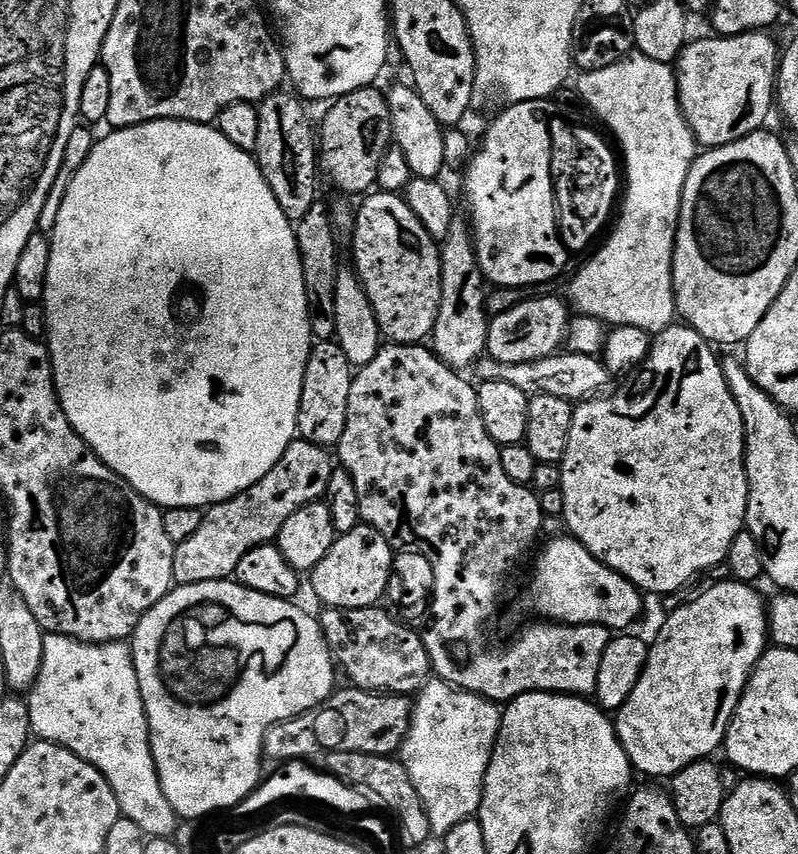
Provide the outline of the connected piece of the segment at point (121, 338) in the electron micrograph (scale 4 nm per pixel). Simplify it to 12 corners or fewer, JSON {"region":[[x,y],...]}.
{"region":[[212,124],[97,139],[50,233],[70,426],[161,509],[297,439],[293,221]]}

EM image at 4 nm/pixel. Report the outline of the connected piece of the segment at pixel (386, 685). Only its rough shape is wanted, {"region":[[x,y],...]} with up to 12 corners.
{"region":[[383,607],[324,608],[324,640],[355,687],[416,694],[423,635]]}

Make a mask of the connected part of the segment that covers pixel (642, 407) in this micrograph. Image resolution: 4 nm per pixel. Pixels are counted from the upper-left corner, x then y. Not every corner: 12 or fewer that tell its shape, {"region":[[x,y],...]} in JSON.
{"region":[[685,326],[575,405],[567,531],[641,593],[745,531],[744,419]]}

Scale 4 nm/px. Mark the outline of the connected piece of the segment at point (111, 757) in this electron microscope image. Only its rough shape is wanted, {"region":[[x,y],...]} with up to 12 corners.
{"region":[[45,635],[32,736],[175,837],[127,643]]}

